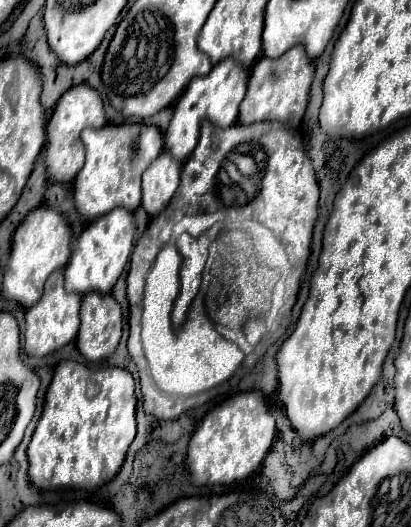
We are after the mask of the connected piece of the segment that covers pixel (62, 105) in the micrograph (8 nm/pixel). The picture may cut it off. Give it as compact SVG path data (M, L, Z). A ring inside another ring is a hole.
M86 83L74 85L58 99L54 113L46 125L48 141L46 141L44 161L52 181L60 181L60 183L74 181L74 177L84 165L84 145L80 141L80 131L84 127L104 127L104 125L106 125L106 117L104 117L104 105L102 105L100 93L92 89L90 85Z

